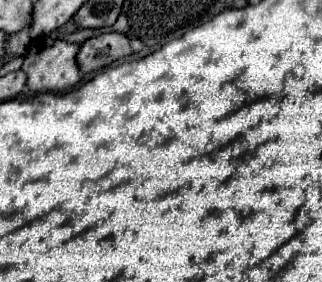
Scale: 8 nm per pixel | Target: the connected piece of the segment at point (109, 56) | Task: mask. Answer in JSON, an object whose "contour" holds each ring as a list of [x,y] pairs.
{"contour":[[[108,32],[86,40],[78,50],[76,62],[80,72],[90,74],[90,72],[108,68],[130,54],[132,54],[132,48],[128,38],[118,32]]]}

